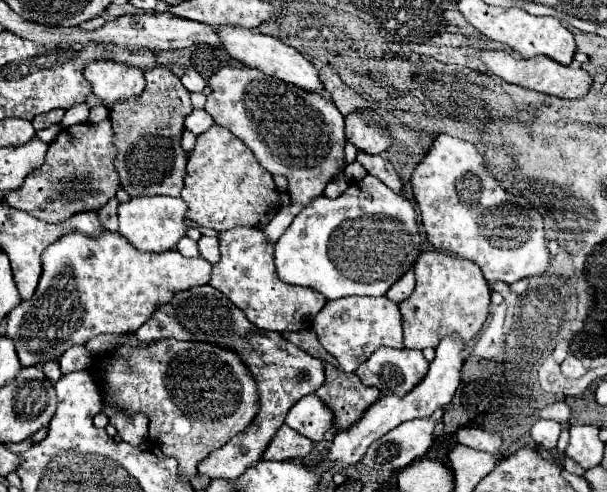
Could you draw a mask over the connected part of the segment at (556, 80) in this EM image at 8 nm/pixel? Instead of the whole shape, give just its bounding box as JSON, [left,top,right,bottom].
[476,50,590,98]

